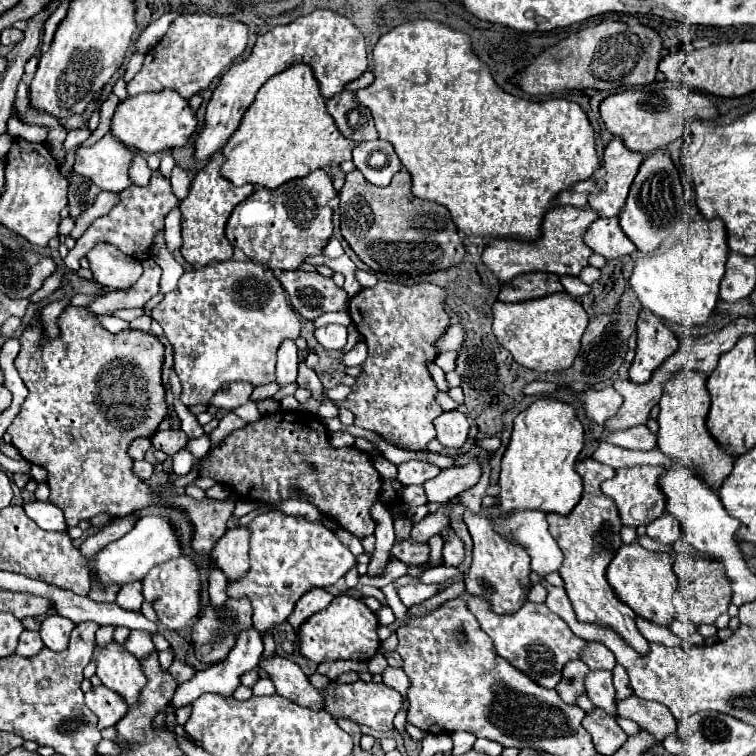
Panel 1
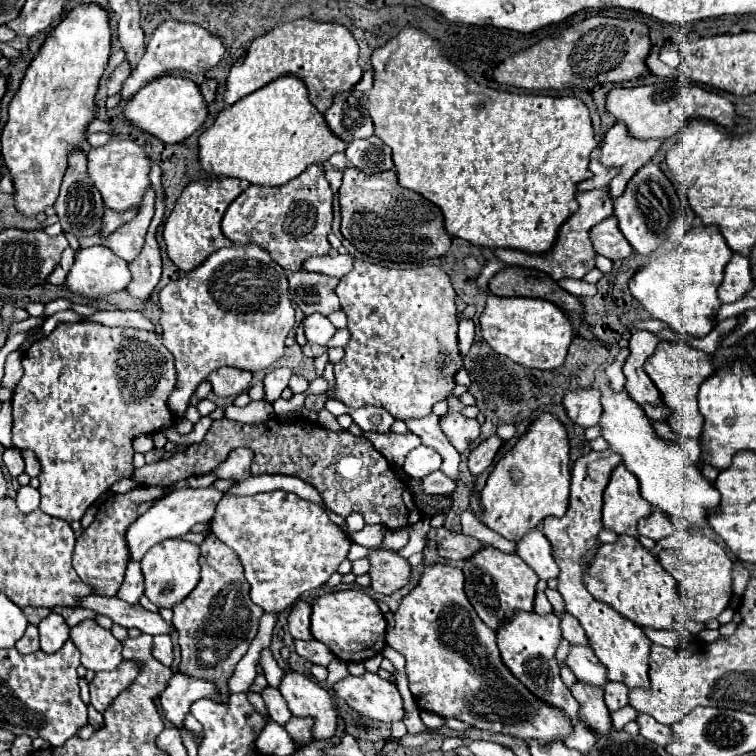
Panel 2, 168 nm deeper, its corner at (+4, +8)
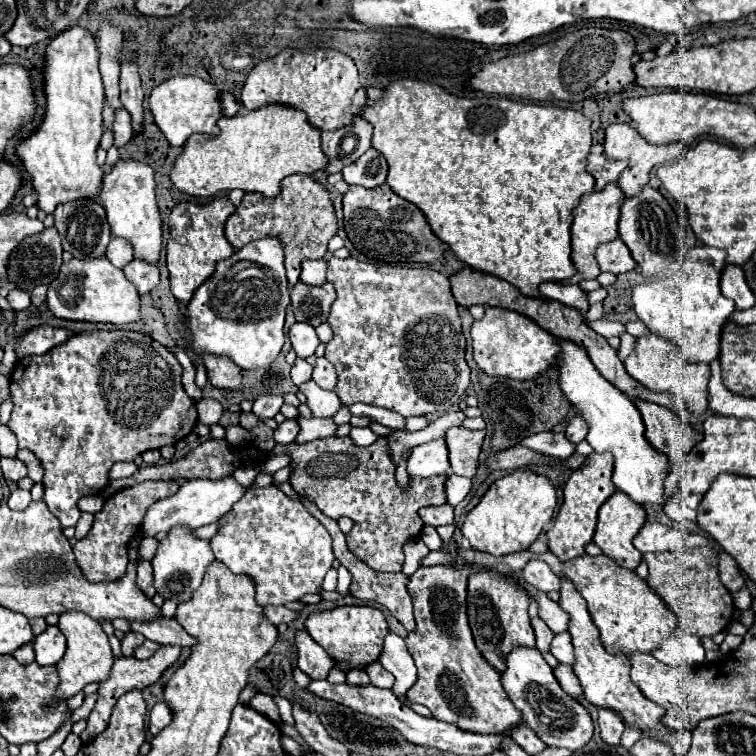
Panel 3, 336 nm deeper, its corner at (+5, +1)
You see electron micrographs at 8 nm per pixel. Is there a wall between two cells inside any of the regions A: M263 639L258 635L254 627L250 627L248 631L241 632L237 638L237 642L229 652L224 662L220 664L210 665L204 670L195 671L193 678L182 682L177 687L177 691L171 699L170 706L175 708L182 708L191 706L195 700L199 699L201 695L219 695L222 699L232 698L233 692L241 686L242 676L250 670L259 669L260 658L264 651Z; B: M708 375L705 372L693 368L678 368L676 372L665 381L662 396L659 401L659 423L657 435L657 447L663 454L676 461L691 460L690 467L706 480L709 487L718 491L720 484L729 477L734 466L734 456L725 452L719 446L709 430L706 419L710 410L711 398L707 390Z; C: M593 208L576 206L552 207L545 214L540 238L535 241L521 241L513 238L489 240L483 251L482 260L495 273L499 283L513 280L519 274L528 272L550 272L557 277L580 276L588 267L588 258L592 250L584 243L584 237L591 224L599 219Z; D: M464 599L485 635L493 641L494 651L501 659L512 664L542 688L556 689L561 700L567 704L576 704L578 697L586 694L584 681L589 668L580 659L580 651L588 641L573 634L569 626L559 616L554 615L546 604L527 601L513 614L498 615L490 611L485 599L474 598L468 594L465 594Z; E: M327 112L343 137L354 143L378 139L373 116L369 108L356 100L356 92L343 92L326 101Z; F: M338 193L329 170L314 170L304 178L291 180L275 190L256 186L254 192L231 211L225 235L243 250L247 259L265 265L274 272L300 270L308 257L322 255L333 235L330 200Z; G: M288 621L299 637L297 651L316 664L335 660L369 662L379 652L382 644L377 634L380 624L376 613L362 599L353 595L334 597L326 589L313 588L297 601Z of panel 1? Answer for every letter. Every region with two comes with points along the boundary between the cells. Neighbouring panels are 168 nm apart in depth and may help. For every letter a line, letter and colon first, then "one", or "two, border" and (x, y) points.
A: one
B: one
C: one
D: two, border (579, 659), (570, 660), (562, 668), (561, 677), (556, 688)
E: one
F: one
G: two, border (333, 596), (326, 606), (313, 613), (298, 628), (297, 632)

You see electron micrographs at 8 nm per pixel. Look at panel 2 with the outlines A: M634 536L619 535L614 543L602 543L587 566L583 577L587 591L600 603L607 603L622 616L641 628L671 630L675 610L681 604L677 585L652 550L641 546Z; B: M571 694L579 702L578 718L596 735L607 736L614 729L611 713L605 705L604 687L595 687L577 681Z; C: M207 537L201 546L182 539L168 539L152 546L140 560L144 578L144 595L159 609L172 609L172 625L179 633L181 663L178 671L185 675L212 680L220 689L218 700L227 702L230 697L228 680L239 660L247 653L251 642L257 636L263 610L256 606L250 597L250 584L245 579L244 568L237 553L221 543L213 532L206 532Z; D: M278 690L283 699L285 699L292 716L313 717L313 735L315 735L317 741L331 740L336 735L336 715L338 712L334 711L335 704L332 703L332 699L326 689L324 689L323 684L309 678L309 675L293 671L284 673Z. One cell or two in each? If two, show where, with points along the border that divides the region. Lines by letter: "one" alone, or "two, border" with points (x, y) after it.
A: one
B: one
C: two, border (200, 546), (197, 558), (199, 567), (198, 582), (172, 609)
D: one

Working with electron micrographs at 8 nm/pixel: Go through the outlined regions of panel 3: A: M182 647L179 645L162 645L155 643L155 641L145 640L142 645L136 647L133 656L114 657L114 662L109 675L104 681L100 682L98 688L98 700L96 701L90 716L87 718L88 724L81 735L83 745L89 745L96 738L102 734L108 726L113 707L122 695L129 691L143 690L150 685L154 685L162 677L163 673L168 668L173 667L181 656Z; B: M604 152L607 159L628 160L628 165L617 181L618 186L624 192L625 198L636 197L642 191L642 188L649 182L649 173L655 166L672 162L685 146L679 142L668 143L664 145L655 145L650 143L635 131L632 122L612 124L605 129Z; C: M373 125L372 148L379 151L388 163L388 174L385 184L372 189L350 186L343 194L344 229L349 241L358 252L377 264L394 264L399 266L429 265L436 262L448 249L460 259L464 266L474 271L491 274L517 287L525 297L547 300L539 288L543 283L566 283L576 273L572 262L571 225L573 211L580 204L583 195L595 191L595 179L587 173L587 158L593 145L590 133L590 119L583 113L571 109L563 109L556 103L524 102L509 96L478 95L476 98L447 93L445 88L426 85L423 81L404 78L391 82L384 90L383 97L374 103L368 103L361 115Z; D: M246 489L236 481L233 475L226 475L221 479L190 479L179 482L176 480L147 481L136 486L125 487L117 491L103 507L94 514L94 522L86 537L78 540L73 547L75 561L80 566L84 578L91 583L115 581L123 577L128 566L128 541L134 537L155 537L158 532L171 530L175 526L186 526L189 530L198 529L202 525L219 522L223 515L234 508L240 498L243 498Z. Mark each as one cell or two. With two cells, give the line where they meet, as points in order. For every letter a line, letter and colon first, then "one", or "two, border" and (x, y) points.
A: two, border (159, 644), (147, 658), (138, 659), (132, 656)
B: one
C: two, border (385, 184), (399, 196), (411, 202), (423, 214), (431, 232), (446, 248)
D: two, border (181, 482), (173, 494), (155, 501), (147, 509), (140, 531), (142, 535)

